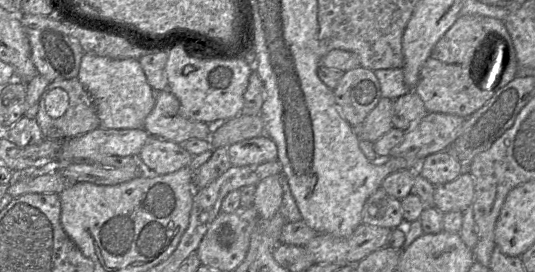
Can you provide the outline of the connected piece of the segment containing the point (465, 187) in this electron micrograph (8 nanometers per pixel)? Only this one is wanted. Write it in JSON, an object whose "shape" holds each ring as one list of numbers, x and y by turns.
{"shape":[[470,173,461,174,455,180,435,186,434,207,440,212,464,211,474,199,474,181]]}

